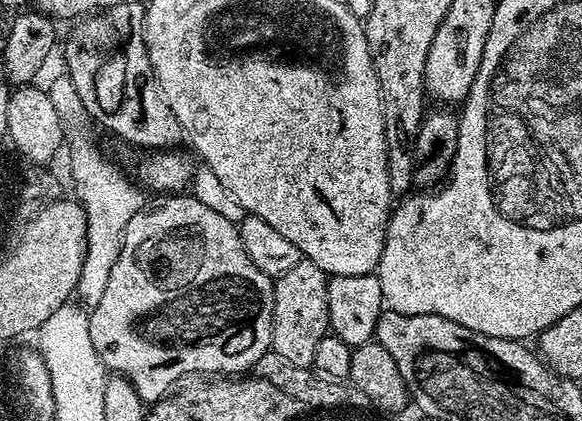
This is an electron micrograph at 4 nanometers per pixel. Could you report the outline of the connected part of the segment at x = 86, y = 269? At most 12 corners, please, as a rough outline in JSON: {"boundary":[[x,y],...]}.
{"boundary":[[62,45],[30,85],[47,91],[69,148],[72,195],[86,216],[76,295],[105,292],[123,232],[145,204],[103,160]]}

